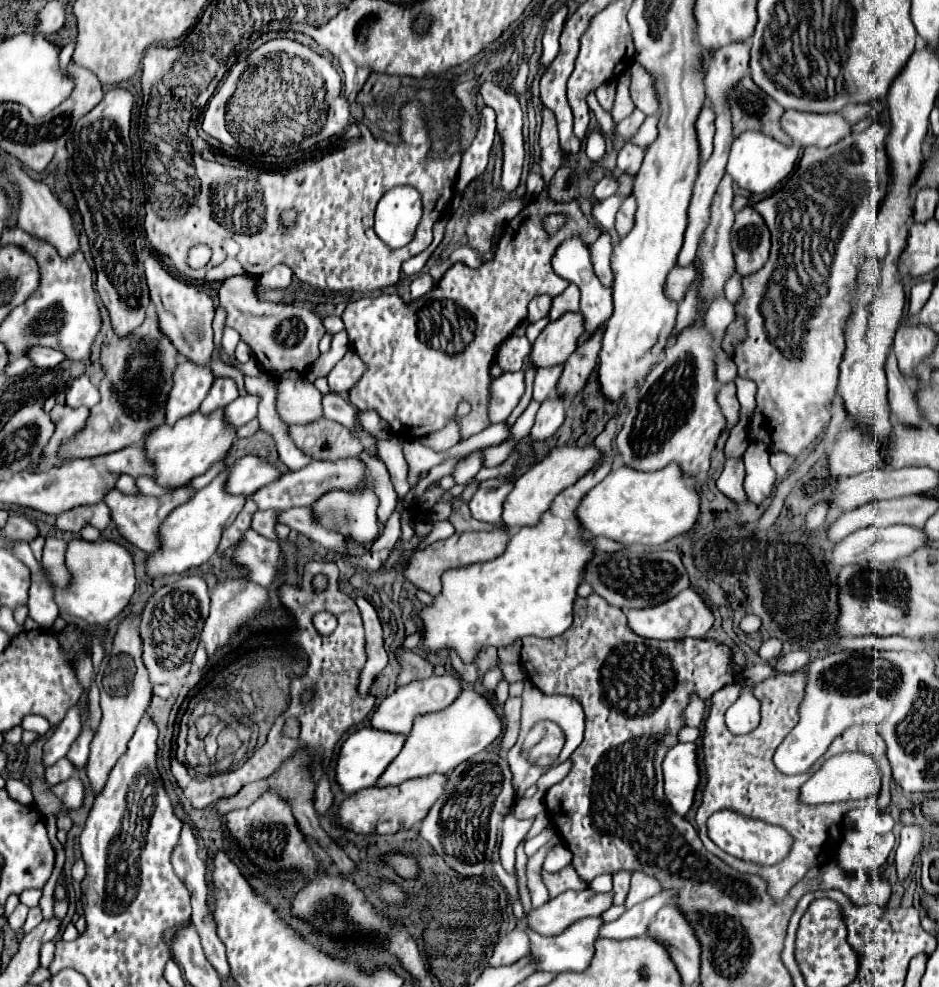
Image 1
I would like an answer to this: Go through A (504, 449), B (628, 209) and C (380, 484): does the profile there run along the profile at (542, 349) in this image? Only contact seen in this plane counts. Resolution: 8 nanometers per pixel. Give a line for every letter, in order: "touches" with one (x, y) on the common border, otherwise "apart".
A: apart
B: apart
C: apart

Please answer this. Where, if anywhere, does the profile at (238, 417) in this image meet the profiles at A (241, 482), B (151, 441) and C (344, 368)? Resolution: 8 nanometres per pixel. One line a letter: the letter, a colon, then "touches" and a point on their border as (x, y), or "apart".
A: apart
B: touches (227, 422)
C: apart

